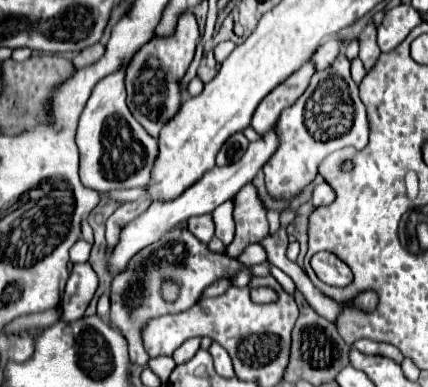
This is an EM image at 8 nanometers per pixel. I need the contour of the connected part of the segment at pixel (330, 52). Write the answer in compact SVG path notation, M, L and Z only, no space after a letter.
M330 38L330 40L326 40L326 44L322 44L322 46L316 50L316 56L312 56L312 60L314 60L314 64L316 64L316 70L330 68L330 64L338 58L342 46L344 46L344 42L342 42L340 38Z

